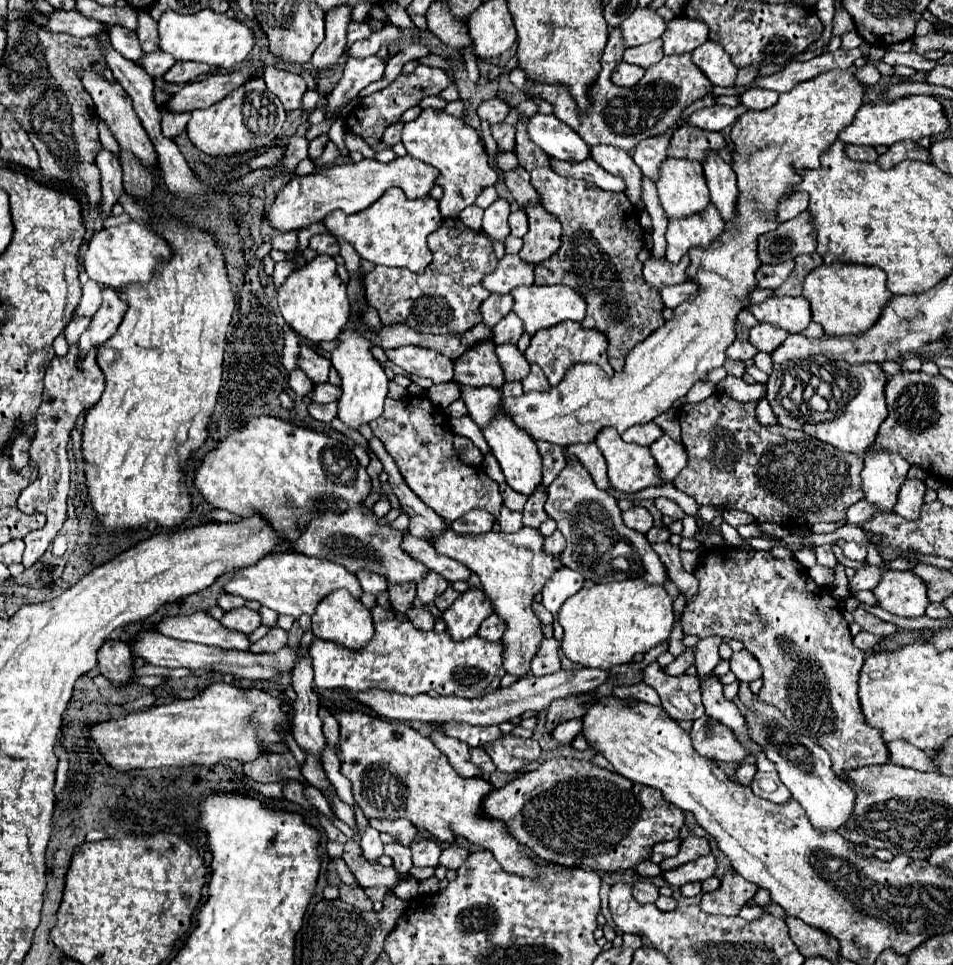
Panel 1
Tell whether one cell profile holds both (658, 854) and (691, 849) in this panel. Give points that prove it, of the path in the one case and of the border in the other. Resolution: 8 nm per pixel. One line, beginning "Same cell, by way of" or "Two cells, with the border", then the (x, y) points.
Two cells, with the border (660, 865), (666, 858), (671, 858), (680, 851), (682, 840)

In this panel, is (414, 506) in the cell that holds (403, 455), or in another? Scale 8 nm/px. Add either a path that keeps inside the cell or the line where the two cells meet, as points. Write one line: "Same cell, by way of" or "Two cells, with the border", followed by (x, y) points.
Two cells, with the border (381, 440), (388, 454), (394, 459), (400, 474), (404, 477), (410, 490), (426, 506), (430, 506), (440, 516)

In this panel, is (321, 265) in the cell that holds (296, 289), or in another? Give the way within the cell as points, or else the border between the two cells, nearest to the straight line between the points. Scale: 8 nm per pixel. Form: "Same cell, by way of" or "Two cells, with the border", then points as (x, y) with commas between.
Same cell, by way of (301, 280)

